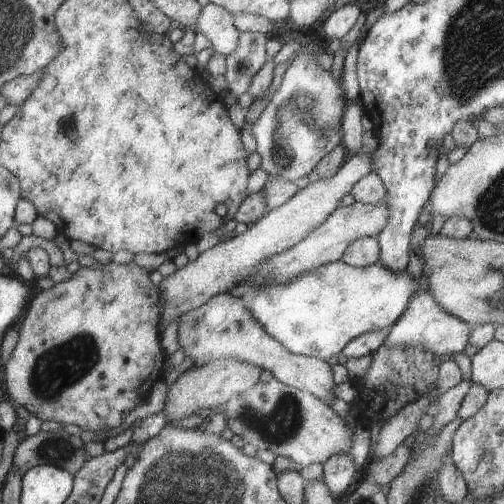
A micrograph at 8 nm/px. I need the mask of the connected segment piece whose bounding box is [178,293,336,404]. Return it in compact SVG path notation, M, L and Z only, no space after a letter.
M230 293L216 294L204 306L186 312L180 318L178 342L184 355L192 358L195 366L202 367L212 360L236 356L236 360L260 366L264 371L271 372L279 382L308 392L326 404L336 397L332 366L320 358L288 352L250 314L246 299L234 298Z

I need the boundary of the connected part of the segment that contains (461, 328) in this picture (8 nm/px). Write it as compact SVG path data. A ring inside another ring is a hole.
M429 291L418 292L418 294L412 298L410 306L404 310L403 316L400 316L400 320L398 320L394 326L391 326L390 334L388 334L388 338L384 340L384 344L386 344L386 346L400 346L400 348L420 346L420 348L424 348L426 352L451 358L458 353L464 352L468 346L470 330L472 330L472 326L469 323L445 312L441 306L436 303L436 300L434 300Z

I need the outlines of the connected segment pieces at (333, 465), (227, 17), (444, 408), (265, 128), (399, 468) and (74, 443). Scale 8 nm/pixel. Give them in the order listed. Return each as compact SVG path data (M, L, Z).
M334 454L324 462L324 480L333 496L340 498L353 489L356 466L350 454Z
M213 3L202 7L196 28L192 31L206 36L213 48L224 57L236 50L241 34L240 27L232 22L232 14Z
M464 378L458 386L448 390L448 392L438 400L438 413L434 416L430 428L426 430L428 436L436 436L446 424L450 424L450 422L458 416L458 410L472 384L473 382L471 380Z
M319 49L314 53L300 54L290 62L280 88L274 93L270 104L264 108L258 120L250 126L256 139L256 152L261 157L260 169L268 172L270 178L281 176L284 181L295 183L296 180L308 176L328 152L342 143L342 116L348 100L344 95L341 80L336 80L331 70L324 70L316 60L318 53Z
M404 444L398 446L392 454L378 460L376 464L370 462L368 480L386 488L398 474L404 472L404 466L408 464L410 458L412 458L412 448L408 448Z
M63 429L41 431L23 441L15 459L16 468L24 475L34 466L55 465L78 475L89 459L84 452L84 444L81 436L74 436Z

